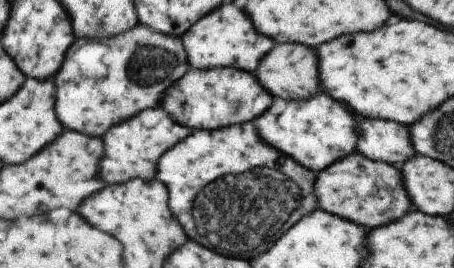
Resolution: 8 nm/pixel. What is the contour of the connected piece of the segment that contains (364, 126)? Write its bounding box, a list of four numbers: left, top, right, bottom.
[357,120,415,167]

